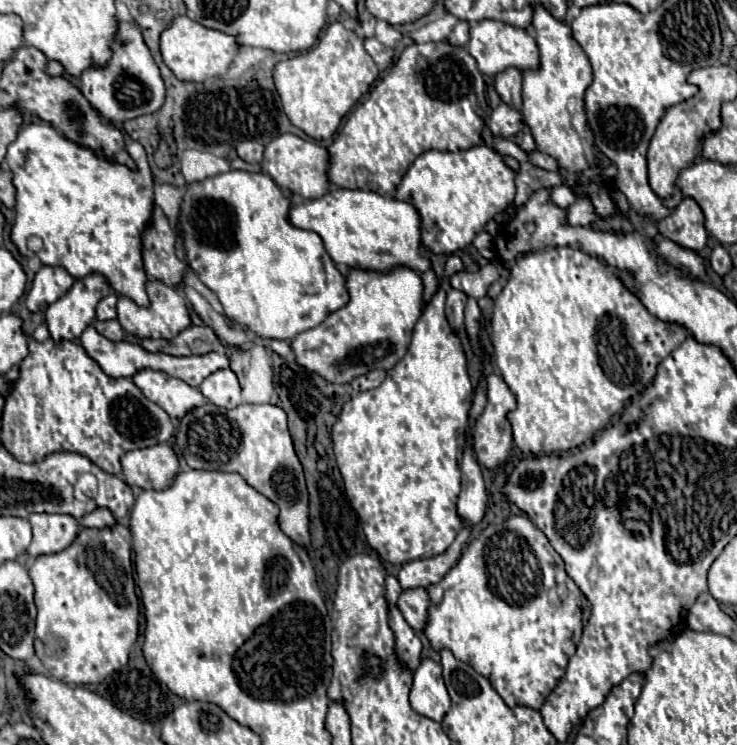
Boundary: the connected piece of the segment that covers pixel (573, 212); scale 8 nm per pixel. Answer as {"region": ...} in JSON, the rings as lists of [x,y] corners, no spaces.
{"region":[[[587,198],[587,200],[581,200],[577,204],[571,204],[567,208],[567,222],[571,226],[589,226],[591,222],[597,222],[599,216],[595,214],[595,208],[593,208],[593,202]]]}

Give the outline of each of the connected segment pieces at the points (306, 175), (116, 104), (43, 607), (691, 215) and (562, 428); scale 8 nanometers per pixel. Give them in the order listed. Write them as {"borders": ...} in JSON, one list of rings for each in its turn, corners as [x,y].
{"borders":[[[[283,134],[271,140],[265,146],[261,168],[265,174],[269,174],[275,184],[283,190],[289,190],[291,194],[299,194],[303,198],[319,198],[327,192],[327,150],[315,142],[303,140],[295,134]]],[[[135,20],[117,22],[117,34],[111,42],[111,52],[113,56],[105,66],[91,66],[79,78],[79,88],[87,100],[101,110],[105,120],[111,120],[113,124],[157,112],[165,104],[165,84]]],[[[115,524],[111,528],[79,528],[69,548],[51,556],[39,556],[29,568],[35,584],[35,654],[47,672],[67,684],[99,684],[127,662],[139,636],[139,596],[131,562],[131,530]]],[[[683,198],[677,208],[663,220],[655,222],[659,234],[669,238],[671,242],[699,252],[707,244],[707,230],[703,224],[703,212],[695,200]]],[[[545,248],[545,250],[537,250],[537,252],[529,252],[529,254],[521,256],[515,262],[515,266],[509,270],[509,280],[507,280],[505,288],[501,290],[501,294],[493,302],[493,312],[489,318],[489,332],[491,332],[491,346],[493,346],[491,362],[497,368],[501,368],[503,380],[507,382],[507,386],[511,388],[511,392],[517,398],[517,408],[507,414],[507,420],[513,428],[513,440],[523,452],[531,452],[531,454],[551,454],[551,452],[577,448],[581,442],[585,442],[587,438],[591,438],[606,428],[610,424],[611,418],[617,412],[621,412],[621,408],[627,400],[631,400],[633,396],[639,394],[639,390],[643,390],[651,384],[657,364],[685,340],[685,328],[681,328],[677,324],[667,324],[667,322],[655,318],[653,314],[649,314],[647,308],[641,304],[639,296],[635,292],[631,292],[619,280],[619,276],[615,274],[613,268],[609,268],[601,260],[587,256],[585,252],[573,250],[573,248]]]]}

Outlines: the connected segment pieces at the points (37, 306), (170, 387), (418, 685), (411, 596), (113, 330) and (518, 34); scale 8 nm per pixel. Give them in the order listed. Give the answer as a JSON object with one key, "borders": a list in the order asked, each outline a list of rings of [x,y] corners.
{"borders":[[[[41,266],[35,274],[31,290],[25,296],[25,306],[31,312],[43,310],[59,300],[75,282],[75,278],[63,266]]],[[[143,368],[133,376],[133,382],[151,402],[161,406],[171,418],[183,418],[189,410],[205,402],[205,396],[197,388],[159,370]]],[[[425,658],[413,674],[411,688],[411,706],[421,716],[427,716],[435,722],[441,722],[447,710],[451,708],[451,698],[441,676],[441,664]]],[[[403,590],[397,602],[409,626],[417,632],[423,632],[423,624],[427,624],[427,608],[431,608],[431,600],[427,600],[427,590]]],[[[95,320],[93,326],[95,326],[95,330],[97,330],[99,334],[103,334],[103,336],[109,338],[109,340],[123,340],[123,336],[125,336],[119,320],[105,320],[105,322]]],[[[481,20],[481,22],[471,24],[469,34],[471,34],[471,38],[469,38],[467,50],[477,60],[477,66],[485,76],[495,76],[509,66],[515,66],[519,70],[539,66],[537,42],[525,28],[517,28],[517,26],[499,22],[499,20]]]]}

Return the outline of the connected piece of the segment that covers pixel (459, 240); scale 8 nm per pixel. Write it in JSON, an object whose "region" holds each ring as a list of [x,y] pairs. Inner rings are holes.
{"region":[[[473,146],[459,152],[429,150],[405,172],[395,198],[409,202],[421,216],[421,244],[435,254],[455,254],[473,244],[477,232],[515,196],[515,174],[489,146]]]}

